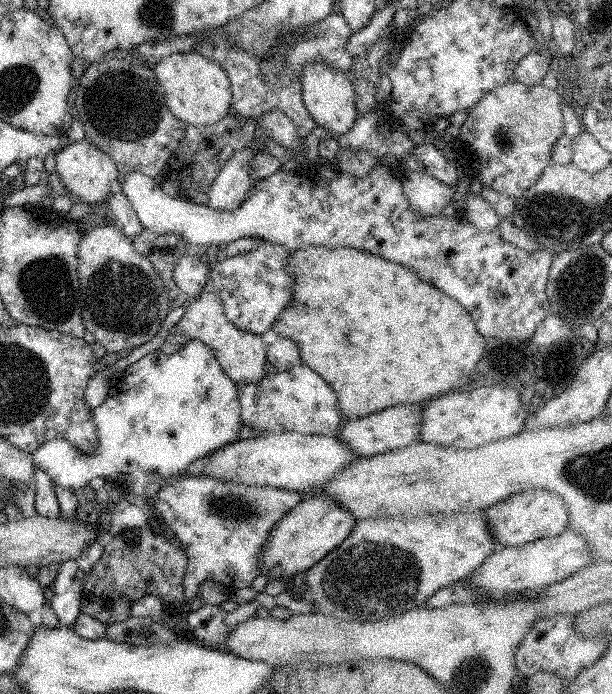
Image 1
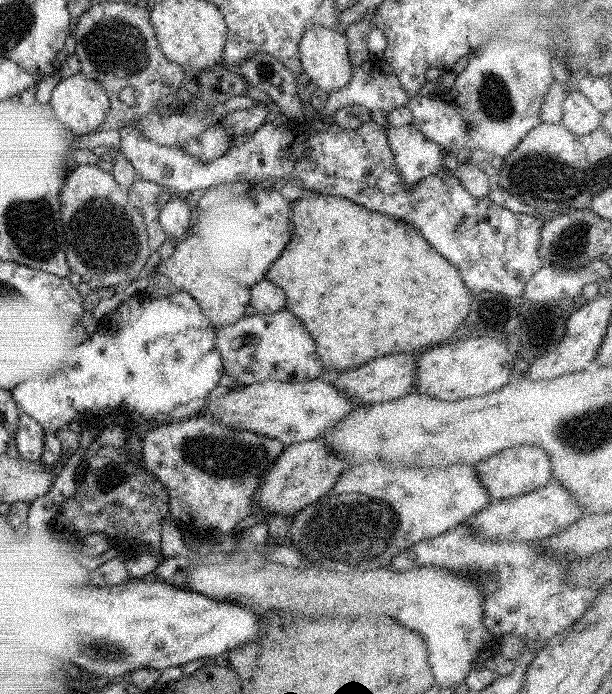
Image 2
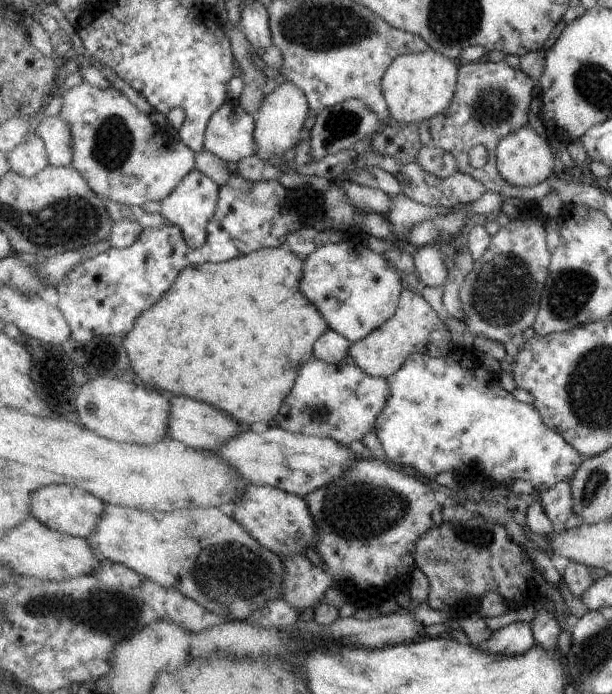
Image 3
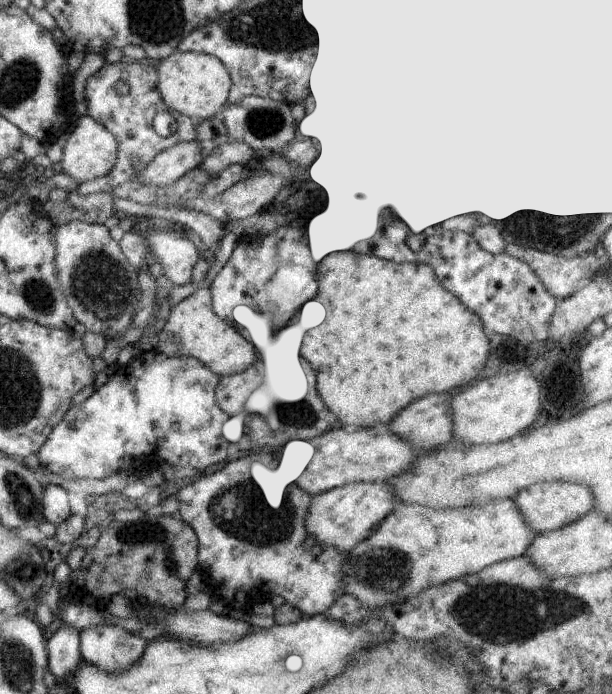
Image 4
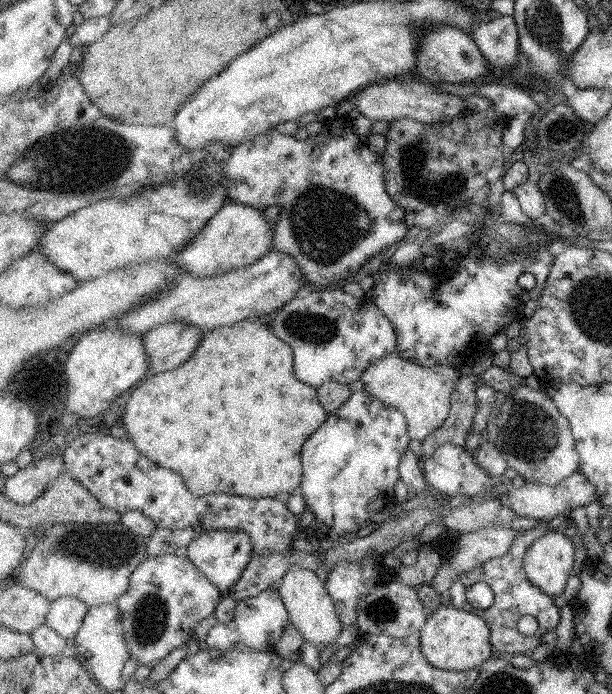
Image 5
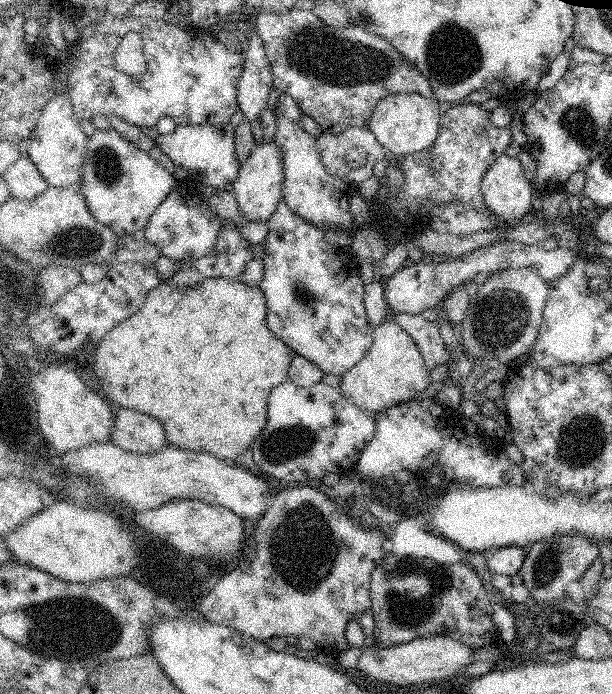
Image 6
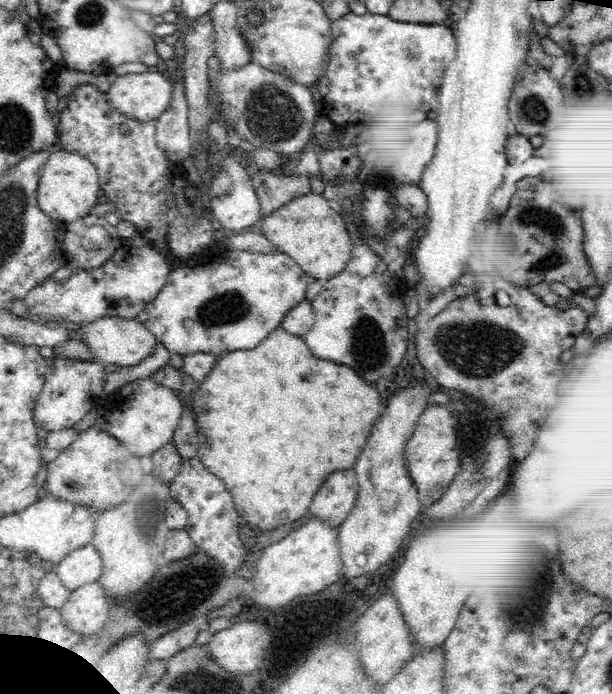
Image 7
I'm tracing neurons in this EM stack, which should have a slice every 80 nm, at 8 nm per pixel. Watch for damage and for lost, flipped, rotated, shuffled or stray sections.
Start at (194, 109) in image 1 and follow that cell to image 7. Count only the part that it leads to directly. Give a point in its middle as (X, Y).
(70, 186)

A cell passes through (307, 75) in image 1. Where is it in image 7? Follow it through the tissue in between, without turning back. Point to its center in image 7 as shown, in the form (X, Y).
(116, 340)

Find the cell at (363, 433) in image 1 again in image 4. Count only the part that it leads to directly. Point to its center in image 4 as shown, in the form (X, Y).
(425, 423)

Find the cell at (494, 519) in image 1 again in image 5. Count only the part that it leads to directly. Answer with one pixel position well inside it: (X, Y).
(31, 280)

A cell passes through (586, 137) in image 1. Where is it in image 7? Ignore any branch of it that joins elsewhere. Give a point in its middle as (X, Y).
(83, 566)

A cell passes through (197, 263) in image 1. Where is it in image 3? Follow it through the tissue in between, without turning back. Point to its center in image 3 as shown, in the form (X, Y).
(429, 267)

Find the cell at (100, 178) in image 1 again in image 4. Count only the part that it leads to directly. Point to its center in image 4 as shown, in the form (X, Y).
(91, 151)

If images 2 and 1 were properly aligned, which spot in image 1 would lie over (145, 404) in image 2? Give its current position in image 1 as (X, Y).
(163, 461)

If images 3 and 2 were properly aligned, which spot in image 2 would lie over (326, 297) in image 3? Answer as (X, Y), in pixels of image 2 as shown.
(273, 244)

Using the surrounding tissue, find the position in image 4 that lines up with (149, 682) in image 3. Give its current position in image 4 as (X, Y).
(462, 682)

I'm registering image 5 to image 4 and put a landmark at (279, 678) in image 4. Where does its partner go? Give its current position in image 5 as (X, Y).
(286, 62)

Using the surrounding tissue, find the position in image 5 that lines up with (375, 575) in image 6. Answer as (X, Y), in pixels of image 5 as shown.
(388, 191)

